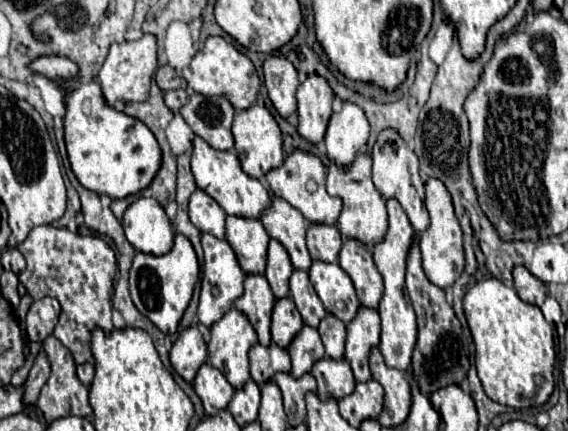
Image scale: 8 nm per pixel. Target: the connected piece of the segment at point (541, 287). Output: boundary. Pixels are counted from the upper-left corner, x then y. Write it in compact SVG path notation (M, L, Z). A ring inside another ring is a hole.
M522 265L514 267L512 275L514 275L514 289L516 289L518 297L520 297L522 301L526 301L526 303L532 303L532 305L542 307L542 303L544 303L544 299L546 299L546 285L544 285L540 279L536 279L536 277L534 277L526 267L522 267Z

